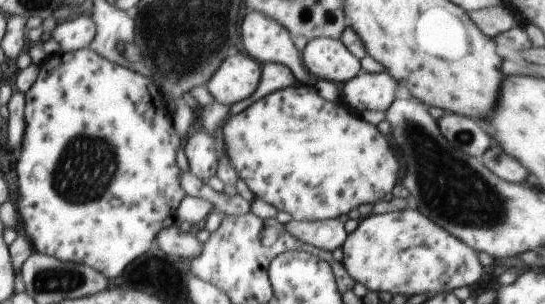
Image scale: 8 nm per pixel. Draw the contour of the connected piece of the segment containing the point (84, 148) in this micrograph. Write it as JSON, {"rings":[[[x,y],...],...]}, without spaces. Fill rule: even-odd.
{"rings":[[[91,47],[67,53],[54,53],[47,56],[40,67],[40,78],[27,94],[26,140],[24,140],[21,152],[17,154],[19,212],[22,225],[26,228],[28,236],[38,251],[64,262],[92,264],[96,270],[108,274],[110,278],[120,276],[130,262],[134,262],[138,256],[142,256],[144,252],[150,250],[152,240],[158,236],[158,232],[164,230],[164,227],[170,228],[176,224],[174,214],[186,196],[180,185],[182,171],[176,165],[176,154],[181,138],[173,128],[172,113],[166,112],[166,100],[164,100],[162,92],[146,76],[140,76],[138,72],[118,66],[116,62],[104,58],[101,53]]]}

